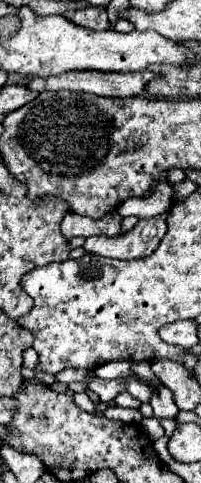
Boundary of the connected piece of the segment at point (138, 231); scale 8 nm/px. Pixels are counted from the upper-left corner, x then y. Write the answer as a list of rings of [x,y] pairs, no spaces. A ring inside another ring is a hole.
[[[169,211],[157,217],[149,217],[149,219],[139,219],[139,223],[119,235],[119,237],[87,237],[85,241],[85,251],[89,253],[97,253],[103,257],[113,257],[113,259],[141,259],[147,257],[149,253],[153,253],[157,249],[157,245],[161,243],[161,239],[167,233],[167,219],[169,219]]]

